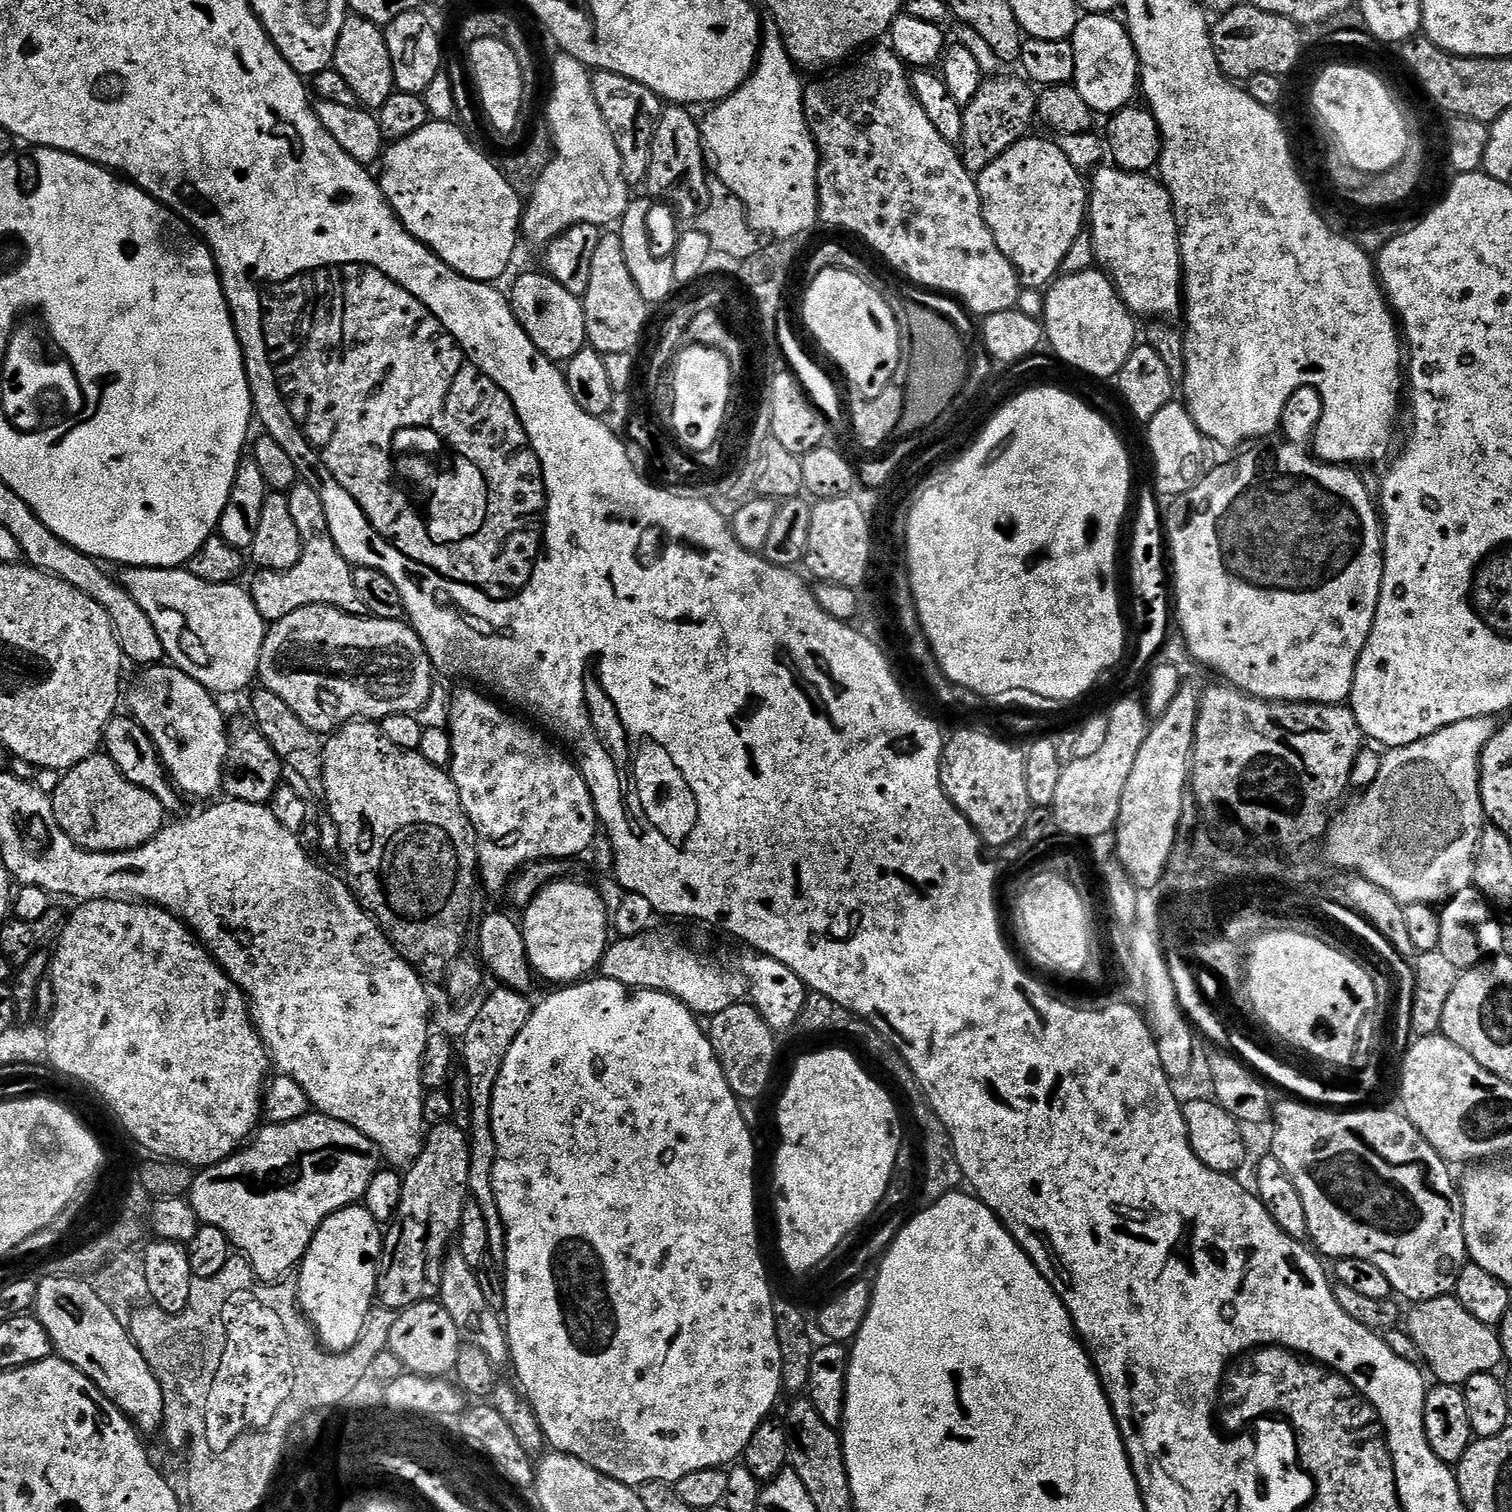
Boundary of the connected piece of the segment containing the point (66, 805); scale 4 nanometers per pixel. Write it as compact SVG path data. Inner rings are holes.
M106 754L87 756L57 780L60 781L56 789L50 792L54 818L58 818L58 826L66 830L68 837L87 852L129 852L141 848L166 823L162 802L150 790L142 790L142 786L124 776Z

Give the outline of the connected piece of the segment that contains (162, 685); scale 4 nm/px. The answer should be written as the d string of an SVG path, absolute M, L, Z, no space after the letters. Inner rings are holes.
M148 666L141 672L144 673L133 682L132 689L127 689L127 711L150 734L172 783L185 797L219 793L228 762L229 725L212 701L213 693L194 682L181 668Z

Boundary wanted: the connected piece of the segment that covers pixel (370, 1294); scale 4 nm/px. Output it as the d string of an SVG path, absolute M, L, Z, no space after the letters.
M363 1203L349 1204L330 1214L314 1234L308 1252L298 1265L300 1272L300 1290L298 1303L307 1321L315 1329L319 1341L327 1351L344 1353L358 1343L367 1320L372 1315L376 1299L376 1283L380 1273L380 1255L384 1249L382 1226L366 1210Z

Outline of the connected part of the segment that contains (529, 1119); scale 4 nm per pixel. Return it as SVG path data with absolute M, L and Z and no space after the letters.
M585 978L577 983L557 987L541 1004L532 1009L526 1026L522 1026L522 1034L514 1038L514 1046L510 1046L510 1054L506 1054L506 1062L502 1062L502 1074L498 1074L498 1082L494 1086L494 1102L492 1103L492 1129L496 1139L496 1161L492 1185L498 1202L500 1217L504 1223L504 1259L502 1261L502 1283L504 1286L504 1310L502 1319L508 1333L508 1355L510 1368L516 1371L520 1379L520 1388L528 1395L532 1403L531 1415L542 1428L547 1447L554 1452L578 1458L586 1462L586 1466L594 1466L602 1474L614 1478L629 1486L639 1486L650 1482L662 1482L675 1485L677 1480L686 1478L686 1474L694 1474L694 1470L707 1468L724 1468L739 1461L746 1450L746 1442L754 1438L754 1430L763 1420L773 1415L772 1407L776 1399L782 1396L782 1350L778 1346L776 1333L776 1315L772 1309L774 1293L768 1285L768 1272L764 1269L764 1260L760 1257L760 1240L756 1237L756 1144L752 1141L752 1132L744 1121L741 1101L730 1090L726 1082L726 1074L722 1074L722 1066L714 1054L714 1046L708 1041L708 1033L702 1027L696 1013L673 998L667 992L655 992L645 988L627 988L622 982L610 982L603 978Z

